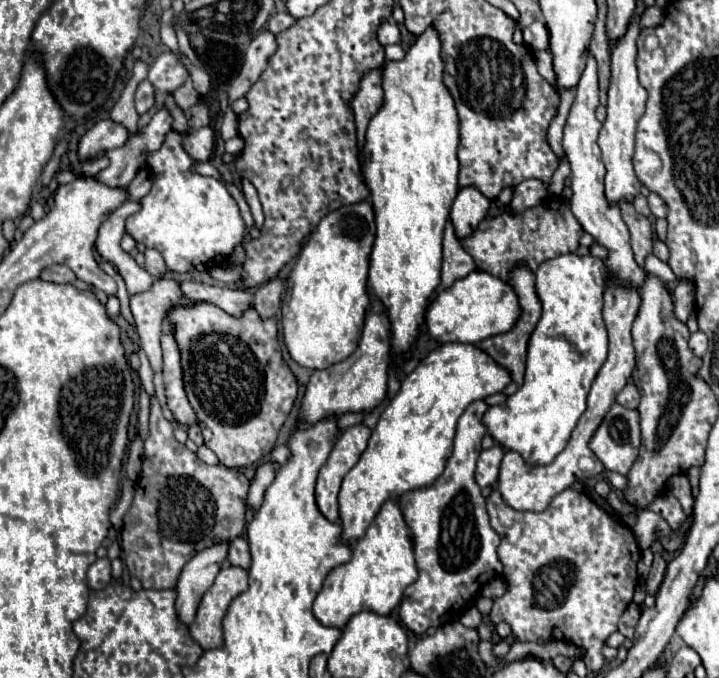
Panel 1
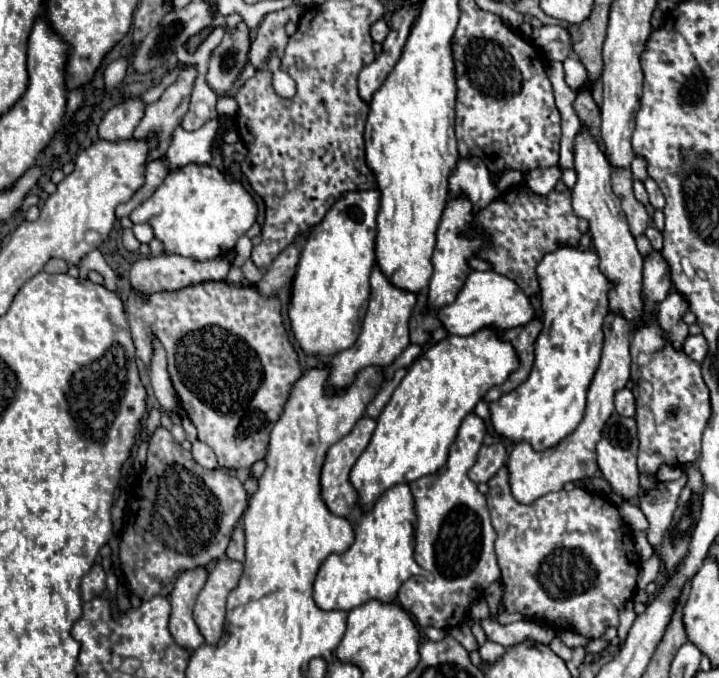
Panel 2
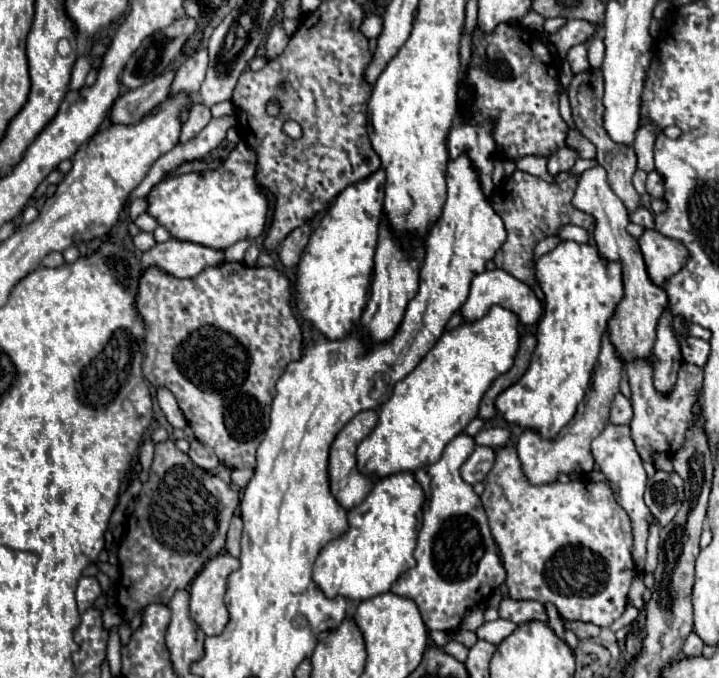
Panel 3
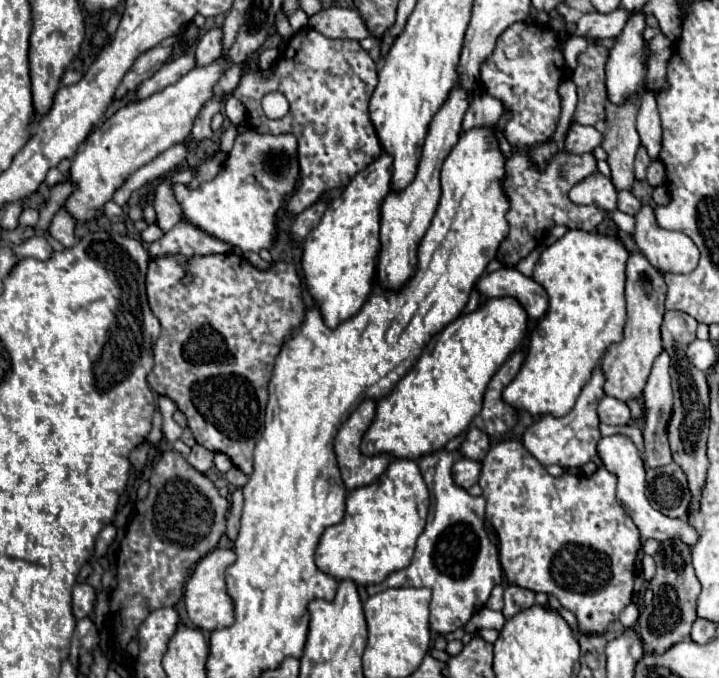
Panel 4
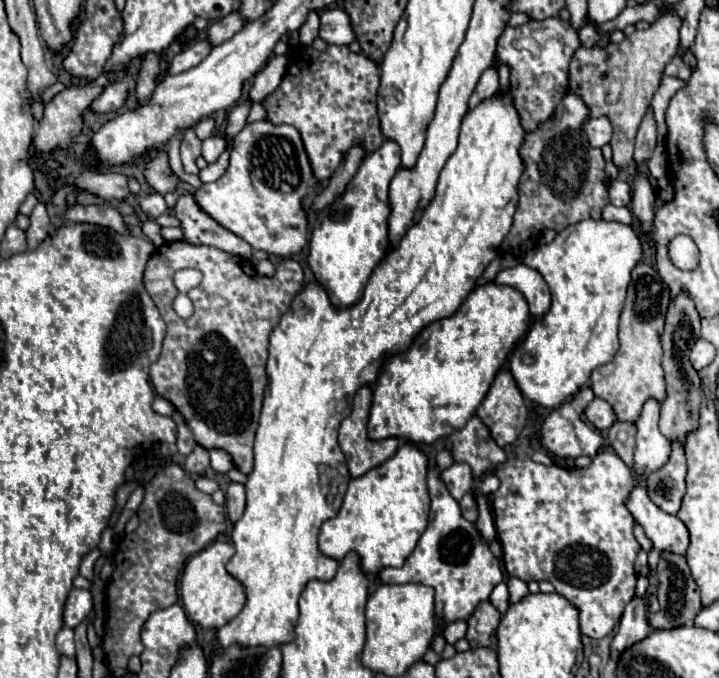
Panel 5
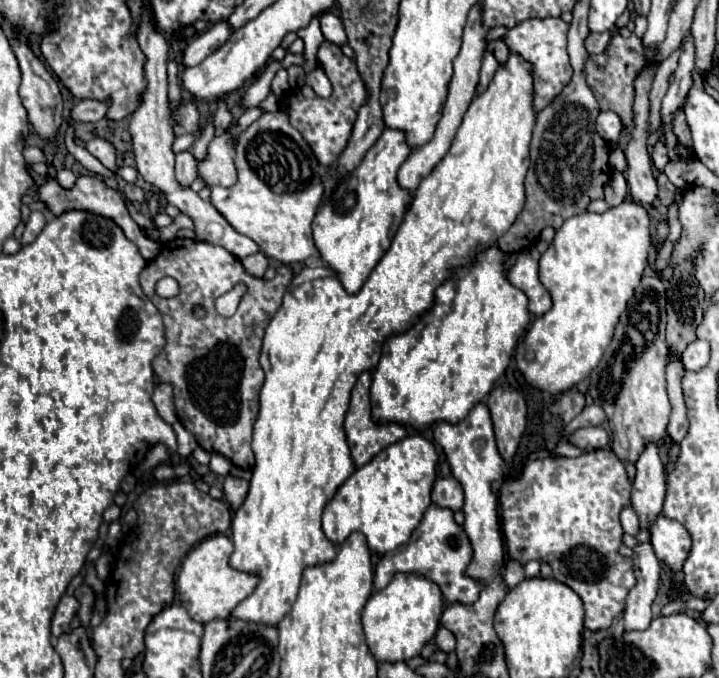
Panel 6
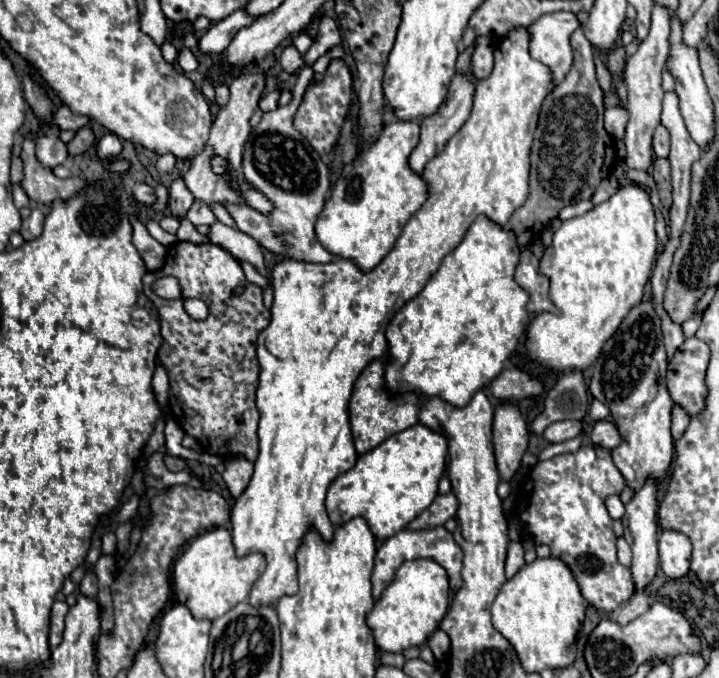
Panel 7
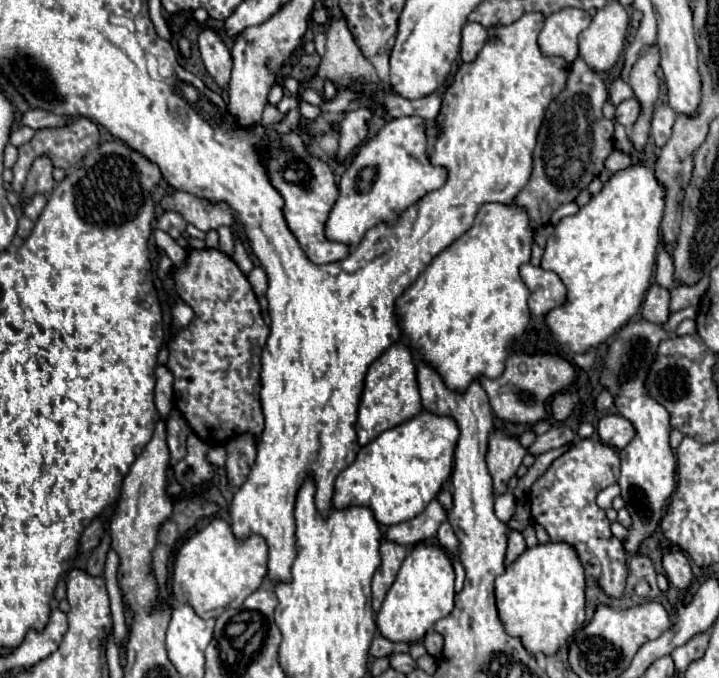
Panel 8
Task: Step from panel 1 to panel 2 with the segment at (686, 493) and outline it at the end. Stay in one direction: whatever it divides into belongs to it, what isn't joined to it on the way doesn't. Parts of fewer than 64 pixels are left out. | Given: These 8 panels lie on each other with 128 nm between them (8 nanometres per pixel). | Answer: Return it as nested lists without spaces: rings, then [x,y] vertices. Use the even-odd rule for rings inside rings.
[[[662,466],[662,468],[658,470],[656,478],[658,478],[660,482],[672,482],[672,480],[678,480],[678,478],[680,478],[680,474],[682,474],[682,470],[680,470],[680,468],[672,468],[672,466]]]

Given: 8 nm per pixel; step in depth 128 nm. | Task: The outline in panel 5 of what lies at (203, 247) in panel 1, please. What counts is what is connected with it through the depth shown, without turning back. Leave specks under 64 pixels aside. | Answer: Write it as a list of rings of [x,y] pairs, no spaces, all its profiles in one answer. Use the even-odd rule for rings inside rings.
[[[260,120],[246,124],[232,140],[226,172],[216,182],[202,184],[194,200],[210,218],[246,240],[254,250],[292,256],[302,250],[308,236],[306,212],[300,202],[310,180],[312,168],[298,130],[294,126],[274,126],[268,120]]]

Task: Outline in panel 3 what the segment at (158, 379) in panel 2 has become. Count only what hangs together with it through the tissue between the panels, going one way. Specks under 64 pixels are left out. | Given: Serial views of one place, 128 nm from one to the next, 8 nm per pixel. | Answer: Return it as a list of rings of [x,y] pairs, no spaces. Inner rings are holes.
[[[158,388],[156,400],[158,400],[164,416],[168,418],[168,422],[170,422],[174,428],[184,428],[184,426],[186,426],[186,418],[184,418],[184,414],[182,414],[182,410],[178,408],[174,394],[172,394],[168,388]]]

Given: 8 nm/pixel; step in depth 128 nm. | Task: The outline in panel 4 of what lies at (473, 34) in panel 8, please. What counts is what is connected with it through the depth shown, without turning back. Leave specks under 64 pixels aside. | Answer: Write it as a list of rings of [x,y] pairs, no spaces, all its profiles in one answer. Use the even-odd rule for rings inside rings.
[[[478,90],[474,94],[474,100],[470,102],[468,112],[464,116],[464,122],[462,122],[462,132],[466,130],[472,130],[472,128],[490,128],[494,130],[498,126],[498,120],[502,116],[504,108],[500,104],[500,100],[488,96],[486,92]]]

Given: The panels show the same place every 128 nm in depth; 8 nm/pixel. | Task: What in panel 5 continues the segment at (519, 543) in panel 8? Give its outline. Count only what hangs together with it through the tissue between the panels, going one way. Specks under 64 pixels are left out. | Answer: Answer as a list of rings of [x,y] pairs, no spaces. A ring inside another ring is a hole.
[[[508,578],[508,592],[510,592],[510,604],[516,604],[516,600],[522,600],[524,596],[530,594],[526,582],[518,580],[518,578]]]

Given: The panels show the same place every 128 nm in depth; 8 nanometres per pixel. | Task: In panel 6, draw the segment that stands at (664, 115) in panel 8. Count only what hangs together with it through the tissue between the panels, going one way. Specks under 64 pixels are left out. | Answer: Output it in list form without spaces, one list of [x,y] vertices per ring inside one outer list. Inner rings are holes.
[[[656,142],[654,144],[654,148],[652,148],[652,164],[654,164],[654,168],[656,170],[664,170],[664,166],[670,162],[670,158],[668,158],[668,150],[666,150],[666,146],[662,144],[662,142]]]

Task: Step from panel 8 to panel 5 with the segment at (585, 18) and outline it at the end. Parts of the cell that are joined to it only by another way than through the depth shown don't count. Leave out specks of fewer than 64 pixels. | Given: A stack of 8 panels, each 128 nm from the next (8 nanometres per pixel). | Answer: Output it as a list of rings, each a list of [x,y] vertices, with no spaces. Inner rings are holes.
[[[546,18],[542,22],[530,20],[524,26],[508,26],[502,32],[496,48],[494,68],[502,64],[510,68],[510,92],[514,96],[514,108],[520,116],[524,132],[534,132],[540,126],[534,116],[544,116],[544,122],[554,116],[556,104],[568,92],[568,66],[578,48],[578,32],[570,26],[570,22],[560,18]],[[520,42],[528,48],[516,48]]]

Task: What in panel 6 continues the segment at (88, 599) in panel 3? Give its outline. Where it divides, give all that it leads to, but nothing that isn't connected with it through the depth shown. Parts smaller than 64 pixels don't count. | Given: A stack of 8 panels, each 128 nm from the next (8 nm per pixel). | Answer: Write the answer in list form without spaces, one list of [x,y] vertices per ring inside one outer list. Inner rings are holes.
[[[70,594],[62,596],[62,600],[60,600],[60,604],[54,612],[54,618],[52,618],[52,634],[56,638],[68,630],[68,626],[72,622],[72,618],[76,616],[78,608],[80,608],[80,602],[74,596],[70,596]]]

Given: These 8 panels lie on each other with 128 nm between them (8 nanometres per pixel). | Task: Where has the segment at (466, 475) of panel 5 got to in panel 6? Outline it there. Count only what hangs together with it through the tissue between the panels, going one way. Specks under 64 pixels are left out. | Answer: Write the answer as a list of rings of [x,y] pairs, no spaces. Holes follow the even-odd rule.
[[[438,476],[432,488],[432,502],[438,506],[446,506],[450,510],[460,510],[464,506],[464,492],[456,478]]]

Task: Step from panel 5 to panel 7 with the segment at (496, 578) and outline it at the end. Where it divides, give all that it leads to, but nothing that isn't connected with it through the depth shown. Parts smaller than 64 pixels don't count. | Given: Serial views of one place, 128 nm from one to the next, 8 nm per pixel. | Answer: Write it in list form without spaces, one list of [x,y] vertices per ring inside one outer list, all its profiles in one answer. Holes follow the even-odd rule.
[[[444,526],[440,528],[424,528],[424,530],[402,530],[396,536],[388,538],[386,542],[382,542],[382,546],[376,552],[376,560],[374,560],[374,570],[372,570],[372,594],[378,600],[382,590],[390,584],[390,580],[394,578],[396,570],[400,568],[402,562],[406,560],[416,560],[416,558],[428,558],[434,560],[436,564],[440,564],[446,572],[448,572],[448,580],[450,580],[450,590],[456,592],[462,586],[462,578],[460,578],[460,570],[462,570],[462,548],[454,542],[452,532],[448,532]]]

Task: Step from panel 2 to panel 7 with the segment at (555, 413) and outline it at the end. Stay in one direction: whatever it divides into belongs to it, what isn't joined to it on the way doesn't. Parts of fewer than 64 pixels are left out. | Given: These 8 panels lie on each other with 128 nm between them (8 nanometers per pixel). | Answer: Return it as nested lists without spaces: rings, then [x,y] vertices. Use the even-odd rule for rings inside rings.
[[[636,184],[620,186],[610,200],[594,206],[594,210],[562,222],[562,226],[554,232],[552,244],[546,248],[540,260],[540,274],[550,278],[550,300],[554,310],[538,314],[528,326],[526,348],[534,362],[554,372],[586,370],[596,362],[604,342],[616,332],[628,310],[644,296],[644,286],[658,254],[654,222],[656,218],[650,196]]]

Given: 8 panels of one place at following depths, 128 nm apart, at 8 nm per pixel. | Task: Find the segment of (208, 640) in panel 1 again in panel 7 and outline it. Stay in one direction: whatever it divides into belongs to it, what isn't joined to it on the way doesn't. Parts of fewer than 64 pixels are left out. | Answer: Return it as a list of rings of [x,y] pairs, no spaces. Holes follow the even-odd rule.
[[[214,528],[196,536],[174,564],[174,592],[178,602],[188,606],[196,620],[214,620],[248,598],[252,584],[262,576],[264,568],[266,560],[262,554],[238,558],[230,532],[226,528]]]

